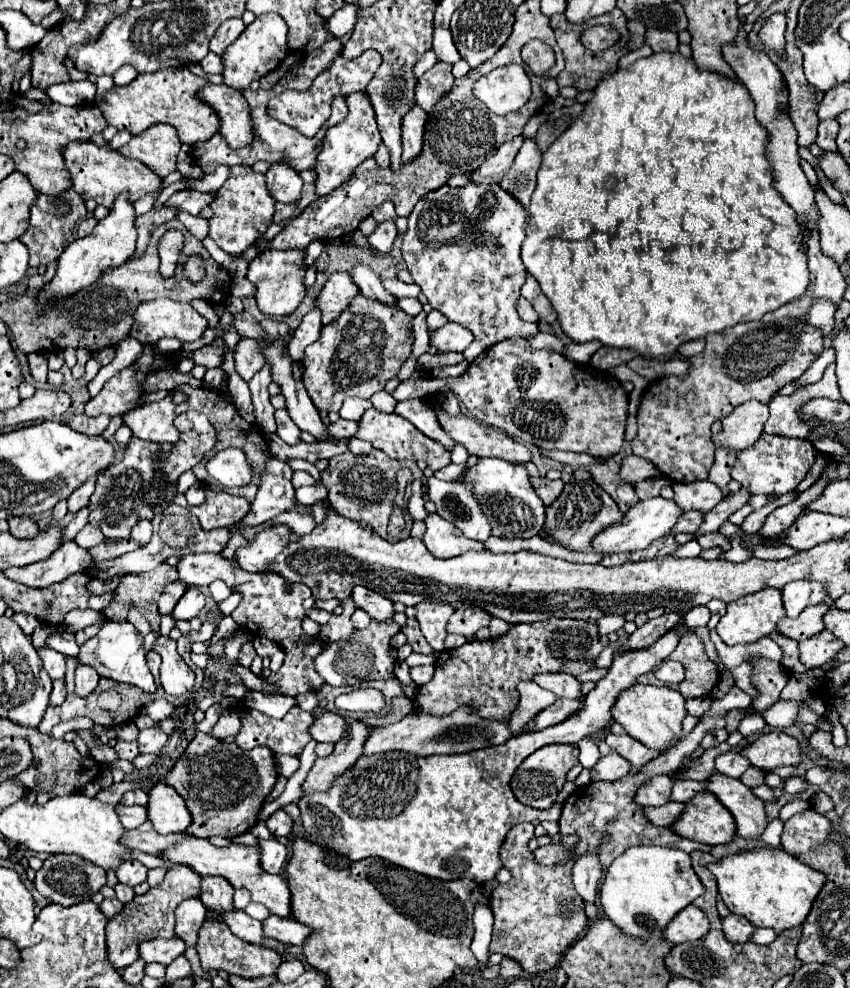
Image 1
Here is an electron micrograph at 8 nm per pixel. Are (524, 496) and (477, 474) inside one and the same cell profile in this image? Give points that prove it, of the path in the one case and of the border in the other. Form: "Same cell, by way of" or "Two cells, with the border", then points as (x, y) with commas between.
Same cell, by way of (514, 490)

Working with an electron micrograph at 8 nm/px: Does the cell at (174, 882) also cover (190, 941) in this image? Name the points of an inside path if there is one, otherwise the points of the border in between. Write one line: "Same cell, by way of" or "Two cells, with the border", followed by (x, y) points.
Two cells, with the border (177, 937), (177, 932), (175, 931), (176, 908), (178, 908), (178, 906), (184, 900), (187, 900), (188, 898), (194, 896), (199, 896)

